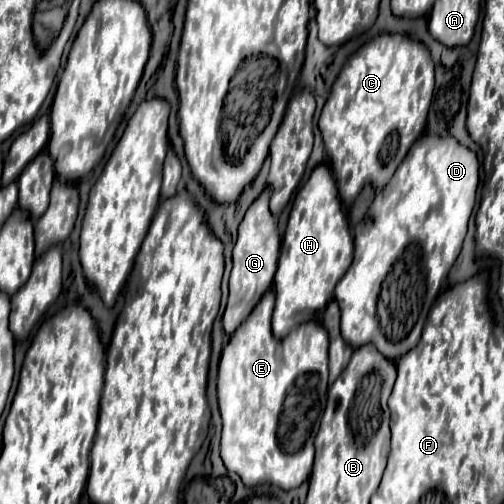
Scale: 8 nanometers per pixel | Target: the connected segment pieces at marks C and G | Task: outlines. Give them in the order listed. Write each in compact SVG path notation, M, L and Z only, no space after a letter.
M379 35L347 59L319 117L325 151L347 209L365 185L381 191L389 183L411 145L423 135L433 89L435 67L429 49L405 35Z
M269 189L261 193L261 197L247 209L239 225L239 239L233 249L233 271L229 277L229 303L223 315L223 327L227 335L235 333L235 329L249 317L253 307L259 303L263 293L269 291L273 285L281 239L277 233L277 221L269 211L269 193Z

